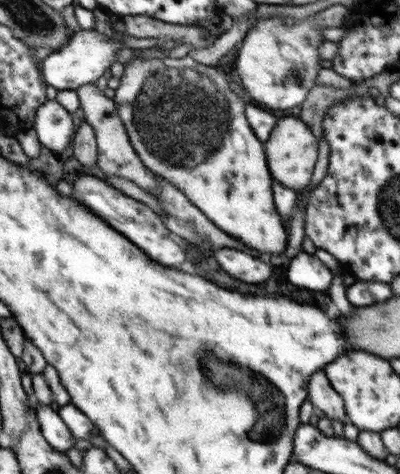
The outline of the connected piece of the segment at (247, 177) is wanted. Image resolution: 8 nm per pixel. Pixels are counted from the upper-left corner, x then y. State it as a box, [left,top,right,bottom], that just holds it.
[113,55,288,256]

